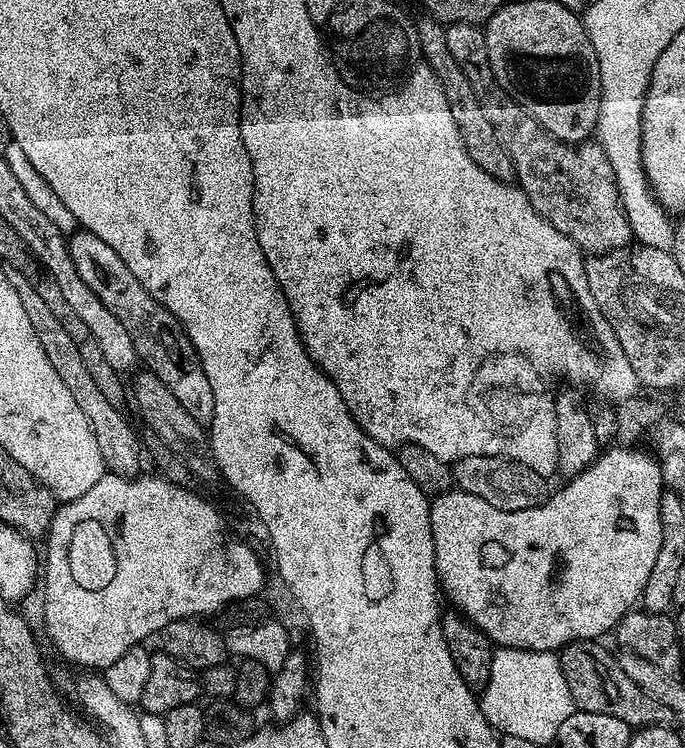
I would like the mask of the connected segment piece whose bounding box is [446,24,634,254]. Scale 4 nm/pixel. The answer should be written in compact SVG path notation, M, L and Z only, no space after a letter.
M450 24L446 27L446 46L450 46L450 54L454 54L458 66L466 70L466 78L470 78L470 86L474 86L474 94L478 94L478 102L486 110L486 118L490 118L490 126L494 126L494 134L502 142L502 146L510 154L516 171L515 183L523 192L525 201L535 215L550 222L562 234L566 234L576 243L577 248L588 254L611 252L614 248L627 248L633 243L632 224L628 215L620 206L620 191L616 188L616 179L604 147L599 142L583 144L564 144L549 136L540 123L520 105L494 78L490 66L490 54L486 54L486 38L483 27L474 24Z

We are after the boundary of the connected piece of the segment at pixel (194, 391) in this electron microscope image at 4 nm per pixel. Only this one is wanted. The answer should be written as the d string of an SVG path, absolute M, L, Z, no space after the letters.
M77 230L67 237L67 242L74 270L78 270L78 274L82 274L82 282L86 282L86 286L90 286L90 290L94 290L98 298L102 298L102 306L106 306L106 310L110 310L110 314L114 314L114 318L118 318L118 322L126 326L126 334L130 334L130 342L134 342L139 363L147 371L153 372L166 386L166 390L170 390L170 394L174 394L174 398L182 402L182 406L194 418L194 422L211 425L214 418L214 390L210 390L210 378L206 378L206 370L202 370L196 345L188 342L184 325L174 318L170 310L159 304L156 297L148 293L148 289L142 286L142 282L138 282L138 278L134 278L134 274L130 274L130 264L118 256L118 250L114 250L114 246L108 246L102 240L99 232Z

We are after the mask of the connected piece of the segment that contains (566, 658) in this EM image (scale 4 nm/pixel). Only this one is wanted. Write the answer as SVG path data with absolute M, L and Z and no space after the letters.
M576 640L564 645L559 653L560 665L566 674L566 682L570 686L573 705L581 712L594 714L610 714L610 718L622 718L629 728L639 730L649 723L649 701L634 686L626 670L622 670L619 659L611 656L596 640Z

